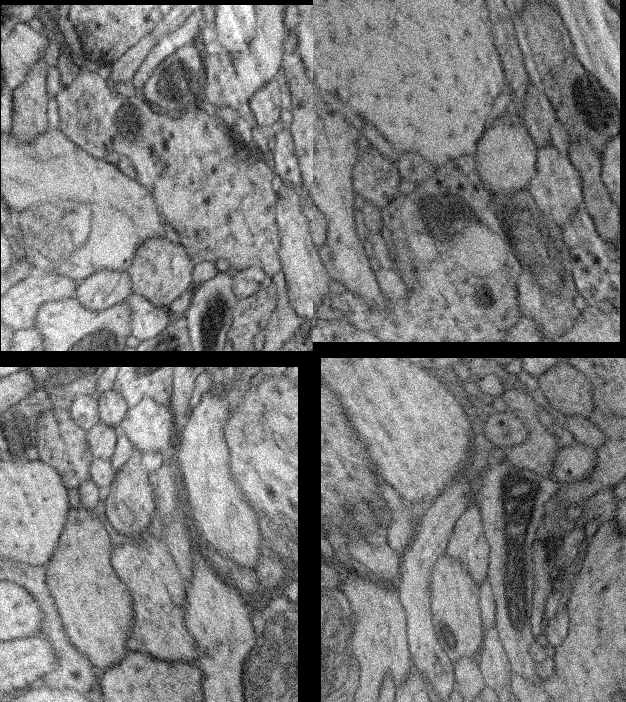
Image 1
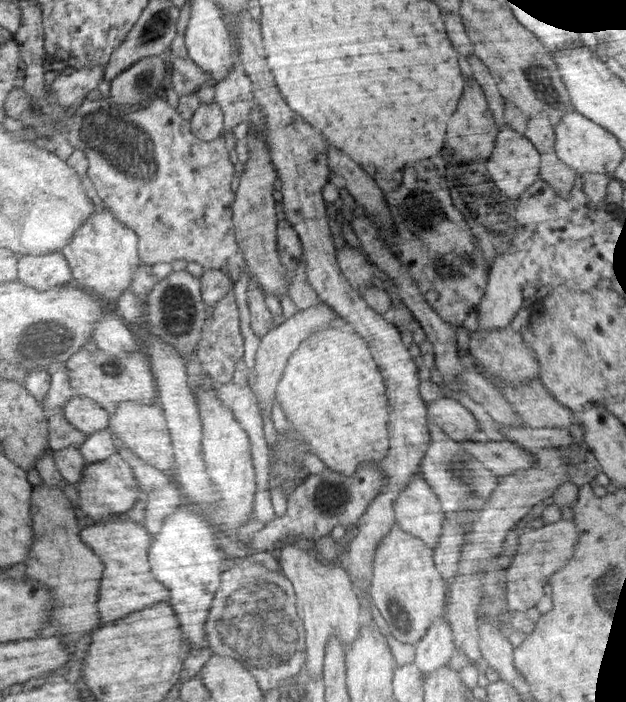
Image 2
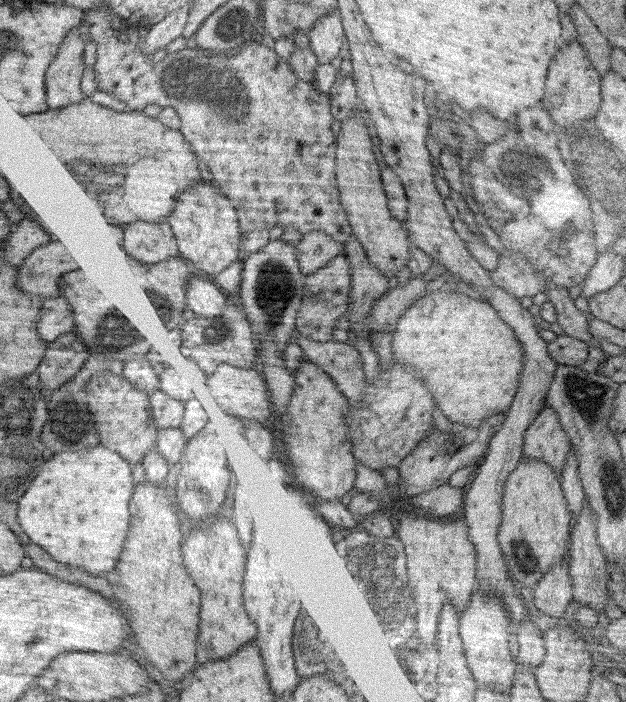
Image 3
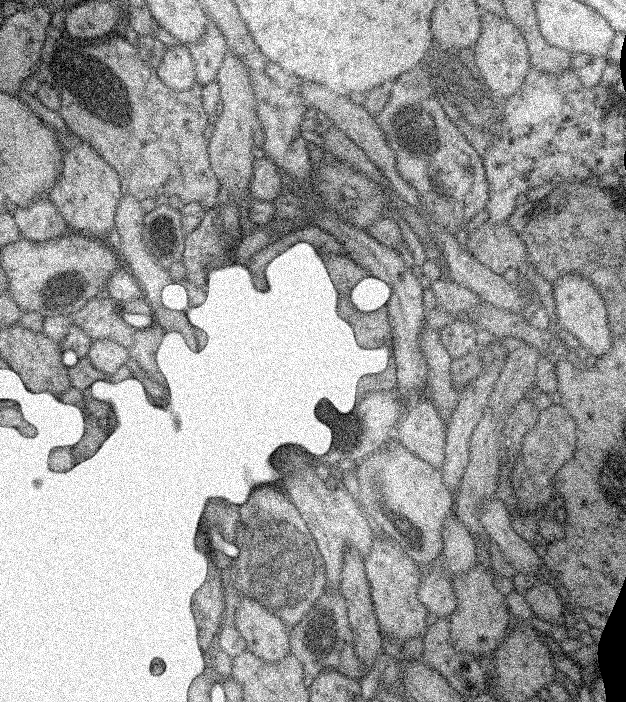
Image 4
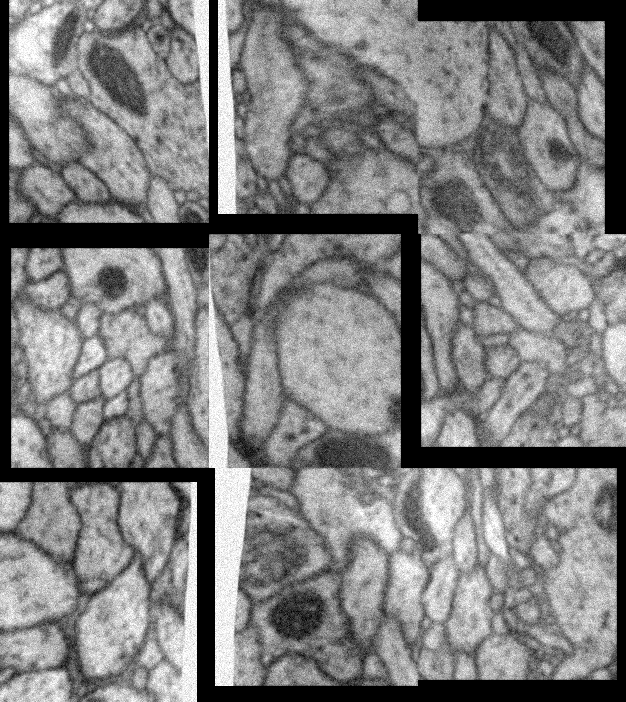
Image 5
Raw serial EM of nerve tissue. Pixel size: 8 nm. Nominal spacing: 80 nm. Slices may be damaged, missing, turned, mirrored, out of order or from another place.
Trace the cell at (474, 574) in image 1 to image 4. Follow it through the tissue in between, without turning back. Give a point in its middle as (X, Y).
(421, 429)

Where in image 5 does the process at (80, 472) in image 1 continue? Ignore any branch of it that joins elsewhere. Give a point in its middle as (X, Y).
(55, 344)

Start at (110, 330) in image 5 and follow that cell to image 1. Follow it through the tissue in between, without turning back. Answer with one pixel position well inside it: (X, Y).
(147, 371)

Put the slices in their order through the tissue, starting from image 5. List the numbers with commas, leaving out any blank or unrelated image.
5, 4, 2, 3, 1

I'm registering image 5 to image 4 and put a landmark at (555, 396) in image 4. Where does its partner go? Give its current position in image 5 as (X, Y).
(573, 429)

